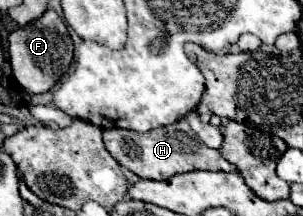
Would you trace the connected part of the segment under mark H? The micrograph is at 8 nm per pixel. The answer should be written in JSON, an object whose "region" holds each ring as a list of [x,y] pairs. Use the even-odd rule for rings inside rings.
{"region":[[[185,118],[177,120],[175,124],[151,130],[147,134],[135,132],[135,130],[123,130],[123,128],[105,128],[103,140],[107,152],[125,168],[135,172],[139,178],[149,180],[165,180],[179,172],[191,172],[191,170],[223,170],[223,172],[237,172],[237,166],[227,162],[219,150],[207,148],[197,134],[191,130]]]}

